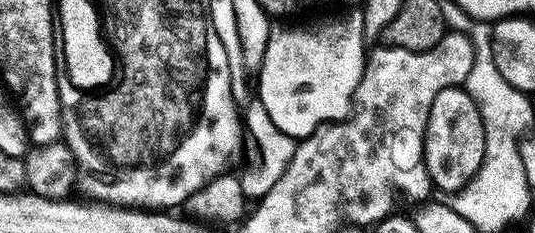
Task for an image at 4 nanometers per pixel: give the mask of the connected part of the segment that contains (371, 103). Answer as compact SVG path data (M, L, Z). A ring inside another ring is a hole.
M448 33L448 34L444 35L443 39L441 41L437 41L437 45L433 45L433 49L429 49L428 51L410 51L409 49L397 49L396 47L379 45L379 48L377 48L376 51L372 53L372 55L370 52L370 54L368 54L366 56L365 62L363 64L363 76L361 77L361 81L359 82L359 89L358 89L358 91L355 92L353 110L356 111L357 113L361 113L362 115L364 115L365 113L371 113L371 120L373 120L373 121L379 115L381 117L385 117L395 127L395 159L391 159L391 163L389 165L385 165L385 161L381 161L379 159L374 159L373 161L371 161L371 167L375 167L375 171L379 171L379 175L381 176L381 179L388 179L388 177L390 177L391 183L397 184L398 188L402 192L405 191L407 194L412 195L412 197L415 199L420 198L419 200L422 200L424 197L427 197L427 196L422 197L422 195L427 195L430 193L430 191L433 191L432 181L431 181L430 177L427 176L427 168L424 167L424 165L423 165L423 138L425 137L425 129L427 128L427 122L429 121L429 109L433 109L433 101L437 97L437 93L441 93L441 89L449 89L450 87L463 87L464 84L466 84L467 78L469 77L469 69L473 69L473 45L471 44L471 38L468 35L461 35L458 33Z

